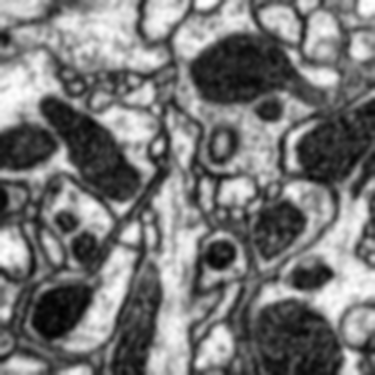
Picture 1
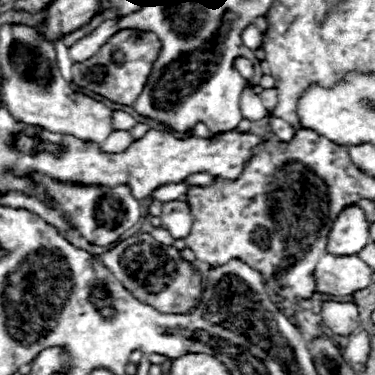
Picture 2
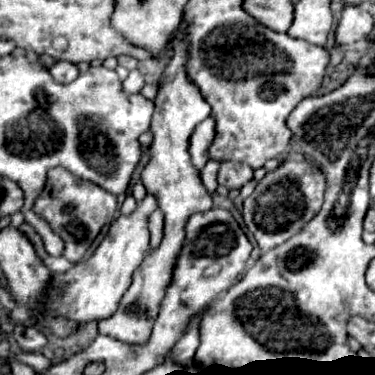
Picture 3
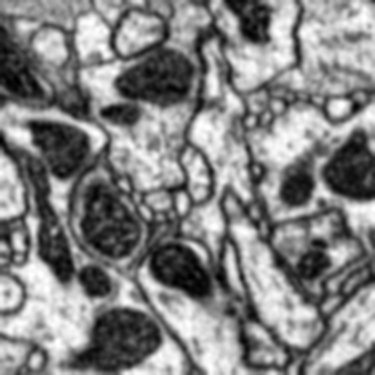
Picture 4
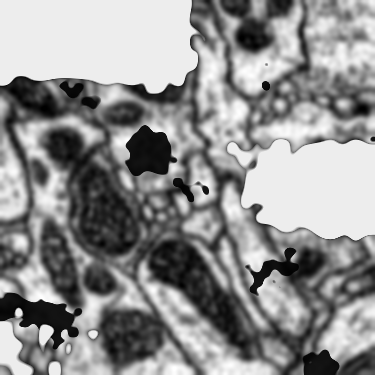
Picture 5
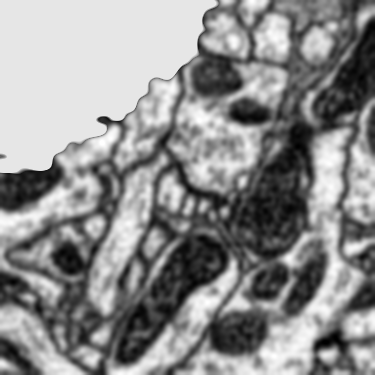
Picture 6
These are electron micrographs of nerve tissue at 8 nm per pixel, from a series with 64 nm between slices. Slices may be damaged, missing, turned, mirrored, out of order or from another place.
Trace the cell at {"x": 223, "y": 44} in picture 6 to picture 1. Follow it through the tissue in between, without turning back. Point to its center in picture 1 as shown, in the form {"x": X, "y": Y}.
{"x": 282, "y": 21}

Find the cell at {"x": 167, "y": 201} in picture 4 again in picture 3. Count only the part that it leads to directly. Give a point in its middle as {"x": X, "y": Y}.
{"x": 232, "y": 176}

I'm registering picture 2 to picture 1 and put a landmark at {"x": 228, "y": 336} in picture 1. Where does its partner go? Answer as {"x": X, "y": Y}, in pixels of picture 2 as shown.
{"x": 31, "y": 234}

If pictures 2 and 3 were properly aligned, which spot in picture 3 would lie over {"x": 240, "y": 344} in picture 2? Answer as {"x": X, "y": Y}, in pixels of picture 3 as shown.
{"x": 369, "y": 131}

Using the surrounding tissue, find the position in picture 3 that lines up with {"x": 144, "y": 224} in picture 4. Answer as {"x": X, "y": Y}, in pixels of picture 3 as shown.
{"x": 247, "y": 198}

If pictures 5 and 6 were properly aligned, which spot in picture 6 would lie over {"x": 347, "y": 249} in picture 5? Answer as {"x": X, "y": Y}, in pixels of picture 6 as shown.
{"x": 27, "y": 249}

